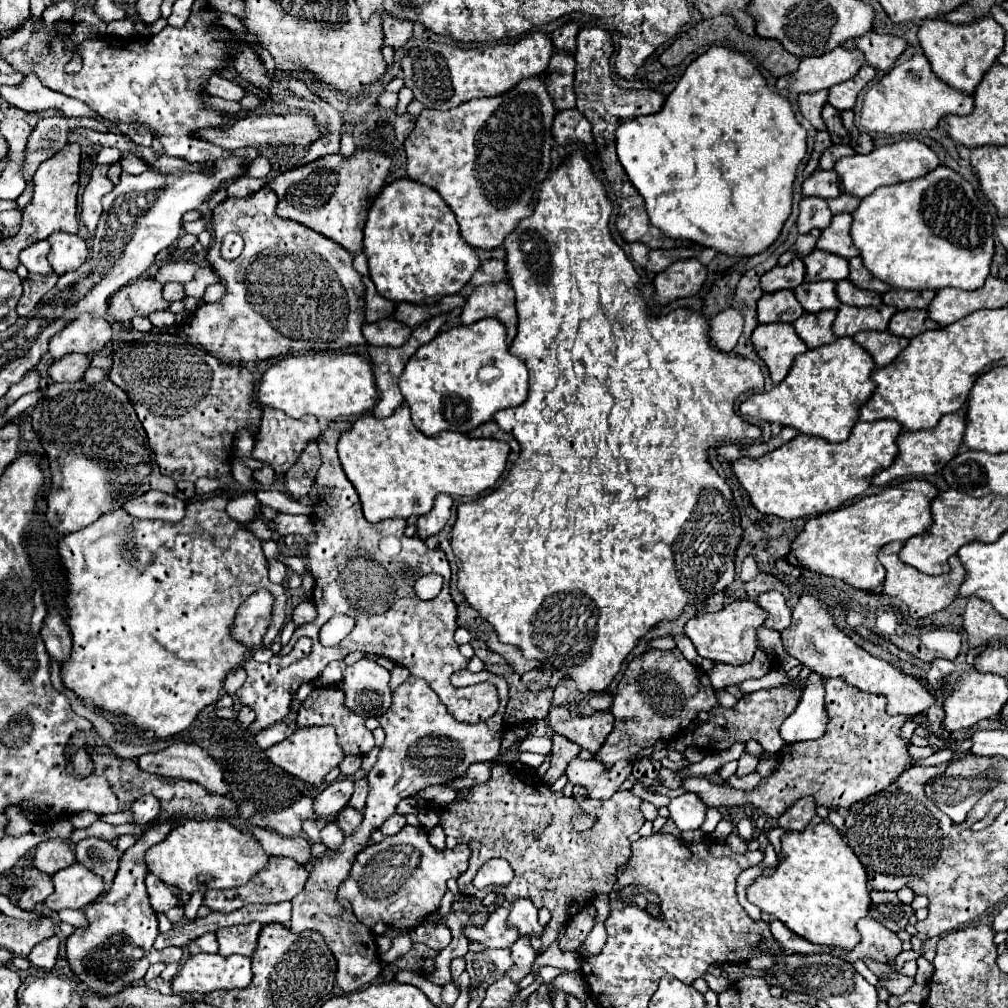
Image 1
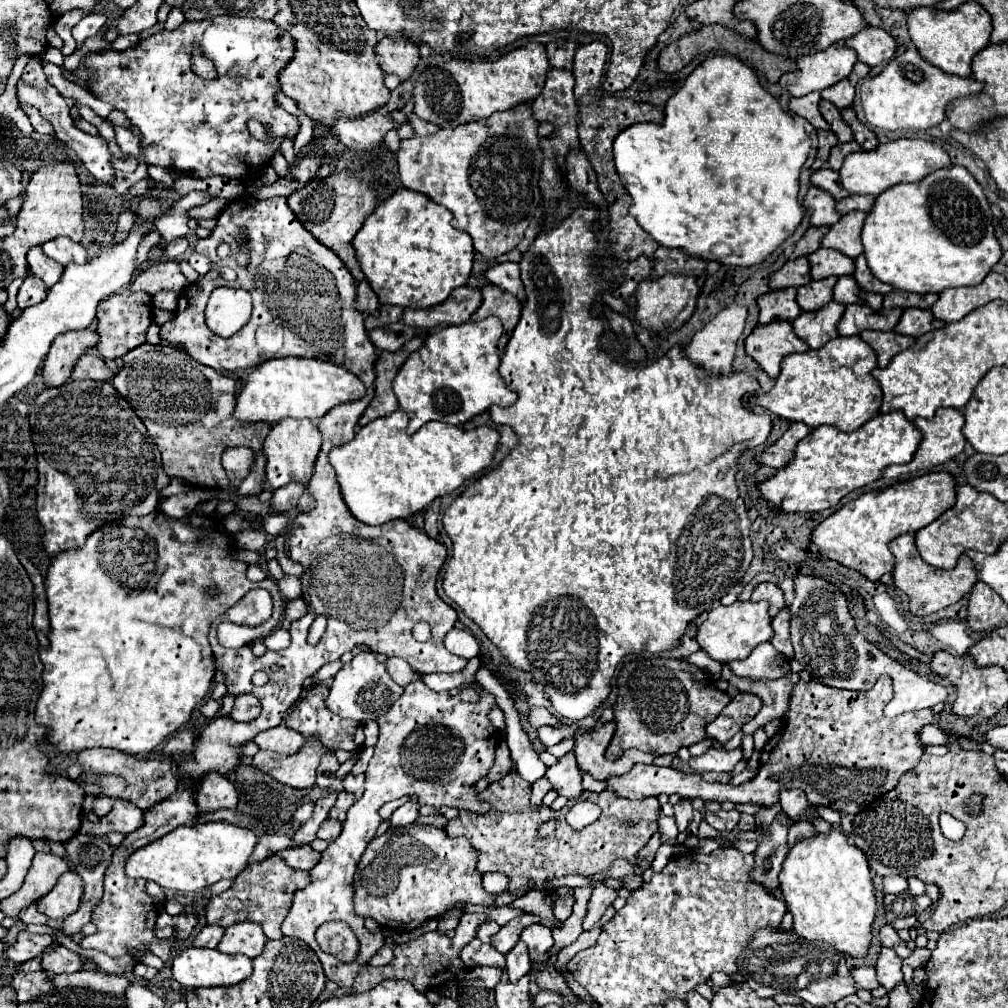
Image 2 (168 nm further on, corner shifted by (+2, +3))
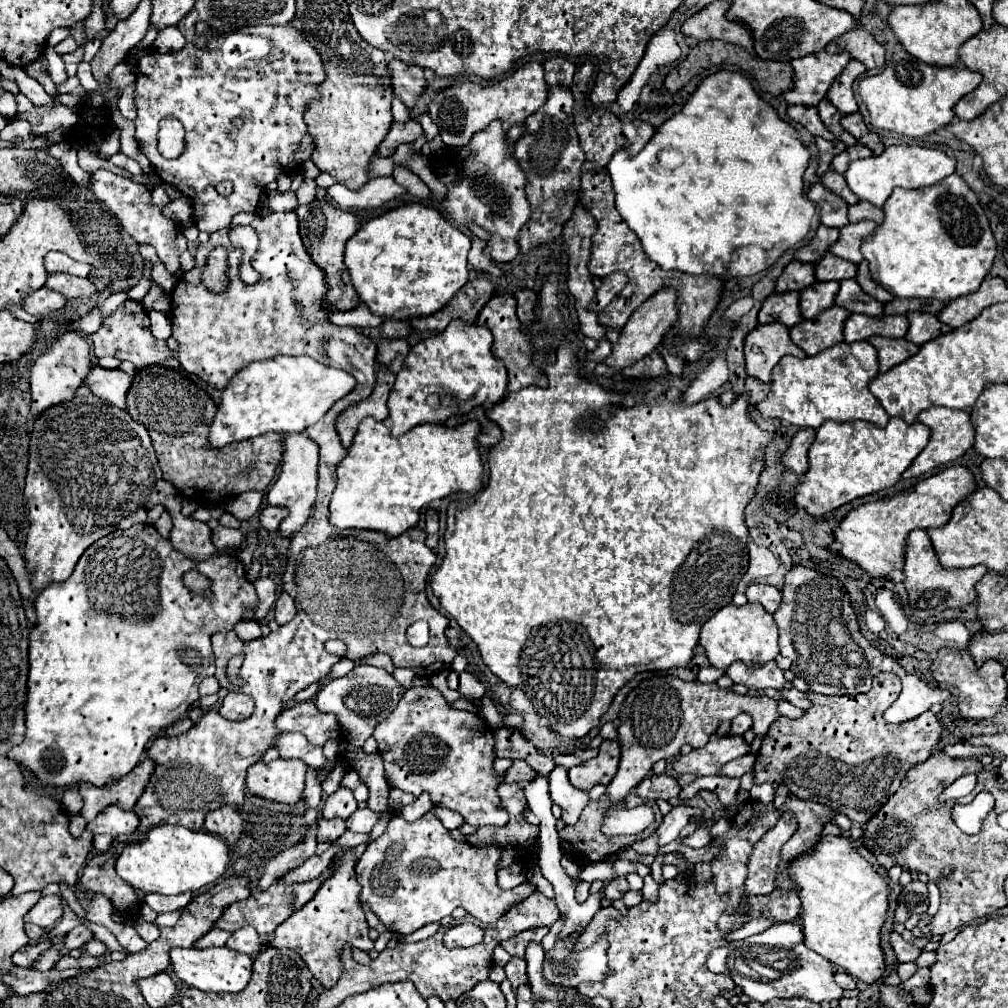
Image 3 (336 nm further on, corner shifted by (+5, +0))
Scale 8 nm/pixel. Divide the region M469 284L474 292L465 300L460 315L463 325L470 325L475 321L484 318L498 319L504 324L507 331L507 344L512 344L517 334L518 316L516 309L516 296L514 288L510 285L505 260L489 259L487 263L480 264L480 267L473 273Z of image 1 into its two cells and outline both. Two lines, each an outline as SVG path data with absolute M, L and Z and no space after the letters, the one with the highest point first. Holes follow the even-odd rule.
M489 259L487 263L480 264L480 267L473 273L469 284L472 288L489 283L509 282L505 260Z
M510 282L483 284L473 290L461 310L461 324L470 325L484 318L498 319L506 327L507 344L512 344L519 319L515 291Z

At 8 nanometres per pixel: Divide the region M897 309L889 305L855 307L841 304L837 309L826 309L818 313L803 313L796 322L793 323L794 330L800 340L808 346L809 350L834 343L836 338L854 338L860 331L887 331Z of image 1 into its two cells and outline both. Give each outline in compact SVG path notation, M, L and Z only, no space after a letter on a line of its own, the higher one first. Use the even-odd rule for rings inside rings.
M841 304L832 330L837 338L854 338L860 331L887 331L897 309L889 305L855 307Z
M826 309L818 313L803 313L793 323L794 330L809 350L834 343L836 336L832 330L837 309Z

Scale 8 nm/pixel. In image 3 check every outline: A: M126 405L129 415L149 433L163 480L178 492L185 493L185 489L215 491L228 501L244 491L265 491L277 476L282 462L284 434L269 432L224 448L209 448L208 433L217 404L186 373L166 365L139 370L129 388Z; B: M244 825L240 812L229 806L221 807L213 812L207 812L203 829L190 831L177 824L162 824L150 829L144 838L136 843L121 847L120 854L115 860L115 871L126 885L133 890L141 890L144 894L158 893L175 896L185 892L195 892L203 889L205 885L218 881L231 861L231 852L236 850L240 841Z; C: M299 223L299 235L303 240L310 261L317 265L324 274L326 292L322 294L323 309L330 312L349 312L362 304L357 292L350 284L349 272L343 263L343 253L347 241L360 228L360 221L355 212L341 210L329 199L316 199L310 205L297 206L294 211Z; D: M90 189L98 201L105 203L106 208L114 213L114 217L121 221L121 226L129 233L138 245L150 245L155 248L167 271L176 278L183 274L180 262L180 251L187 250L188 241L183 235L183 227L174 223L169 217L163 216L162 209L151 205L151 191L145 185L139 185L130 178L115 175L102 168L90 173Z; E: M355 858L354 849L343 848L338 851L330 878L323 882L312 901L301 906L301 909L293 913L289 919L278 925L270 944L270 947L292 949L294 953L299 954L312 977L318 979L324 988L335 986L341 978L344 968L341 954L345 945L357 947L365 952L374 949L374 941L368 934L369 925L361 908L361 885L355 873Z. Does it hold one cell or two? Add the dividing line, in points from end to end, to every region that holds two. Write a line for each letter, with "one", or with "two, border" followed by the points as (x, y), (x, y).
A: one
B: two, border (202, 829), (218, 835), (230, 852)
C: one
D: one
E: one

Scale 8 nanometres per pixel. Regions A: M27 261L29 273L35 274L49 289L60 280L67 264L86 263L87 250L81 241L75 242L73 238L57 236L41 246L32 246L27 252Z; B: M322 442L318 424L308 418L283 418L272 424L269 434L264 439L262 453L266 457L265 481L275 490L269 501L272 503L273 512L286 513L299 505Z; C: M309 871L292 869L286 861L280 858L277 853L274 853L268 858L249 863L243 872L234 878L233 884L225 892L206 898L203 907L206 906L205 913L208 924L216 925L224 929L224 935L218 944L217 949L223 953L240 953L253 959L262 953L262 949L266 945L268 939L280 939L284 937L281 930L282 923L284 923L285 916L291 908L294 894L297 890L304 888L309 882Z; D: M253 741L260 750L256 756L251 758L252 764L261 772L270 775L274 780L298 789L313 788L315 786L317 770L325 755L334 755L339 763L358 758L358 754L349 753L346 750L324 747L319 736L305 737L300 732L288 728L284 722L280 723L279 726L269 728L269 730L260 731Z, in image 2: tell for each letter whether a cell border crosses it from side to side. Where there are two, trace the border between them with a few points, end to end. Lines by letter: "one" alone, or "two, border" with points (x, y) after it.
A: two, border (41, 246), (40, 248), (45, 255), (55, 259), (64, 266)
B: two, border (305, 486), (301, 482), (294, 480), (281, 485), (275, 490)
C: two, border (224, 929), (237, 921), (256, 921), (269, 938)
D: two, border (305, 737), (299, 749), (290, 754), (282, 754), (271, 749), (260, 749)

